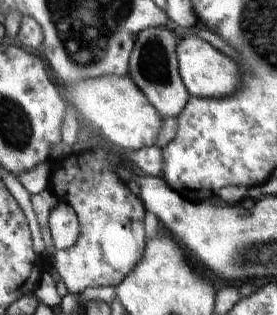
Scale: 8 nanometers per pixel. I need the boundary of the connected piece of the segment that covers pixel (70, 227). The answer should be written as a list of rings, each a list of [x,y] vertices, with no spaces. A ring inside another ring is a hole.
[[[60,199],[48,218],[49,232],[53,246],[58,249],[70,249],[79,238],[79,221],[73,207]]]

